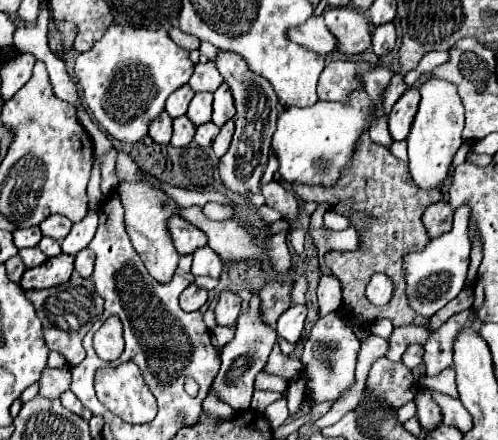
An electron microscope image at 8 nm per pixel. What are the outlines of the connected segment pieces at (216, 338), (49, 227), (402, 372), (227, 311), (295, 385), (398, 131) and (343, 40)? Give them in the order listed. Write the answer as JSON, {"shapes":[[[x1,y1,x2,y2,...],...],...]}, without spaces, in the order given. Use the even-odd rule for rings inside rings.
{"shapes":[[[216,326,216,328,212,330,212,344,214,344,218,350,222,350,222,346,232,340,232,336,234,336,234,326,232,326,232,328,228,328,228,326]],[[52,214,52,216,48,216,48,218,40,224,42,234,44,234,44,236,50,236,50,238,54,238,54,240,64,240,64,238,68,236,70,228,72,228,72,222,70,222,68,218,60,216,60,214]],[[378,358,366,380,368,390,392,408,400,408,416,396,416,380,402,362]],[[222,290,218,304,214,308,216,322,218,324,234,324,240,314,240,306,242,306,242,298,234,290]],[[306,379,292,380,289,386,285,397,289,401,289,418,294,418,302,406]],[[408,88,394,104,392,112,390,112,390,118,388,118,388,128,390,128,390,134,394,140,404,140,410,132,410,126,412,126,412,120,414,120,414,114,418,110,418,102,420,102,420,94,418,94,418,88]],[[328,8,324,12,328,30,338,38,338,50,344,54,360,54,372,46,370,22,366,14,348,8]]]}

